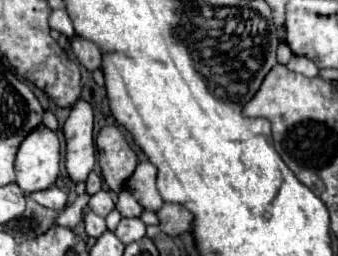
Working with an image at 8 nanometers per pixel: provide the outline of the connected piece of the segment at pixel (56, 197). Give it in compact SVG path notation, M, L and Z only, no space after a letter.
M57 186L49 188L49 190L41 190L41 192L33 192L31 198L35 202L39 202L41 206L45 208L51 208L51 210L63 210L67 206L67 194L63 190L59 190Z

